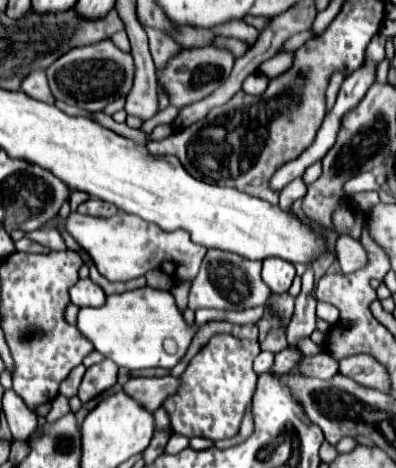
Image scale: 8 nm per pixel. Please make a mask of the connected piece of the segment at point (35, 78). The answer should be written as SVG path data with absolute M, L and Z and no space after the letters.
M36 70L36 72L30 72L22 84L20 84L20 90L24 90L28 96L32 98L38 98L40 102L48 102L48 104L54 104L54 96L48 88L48 78L46 78L46 72L44 70Z

